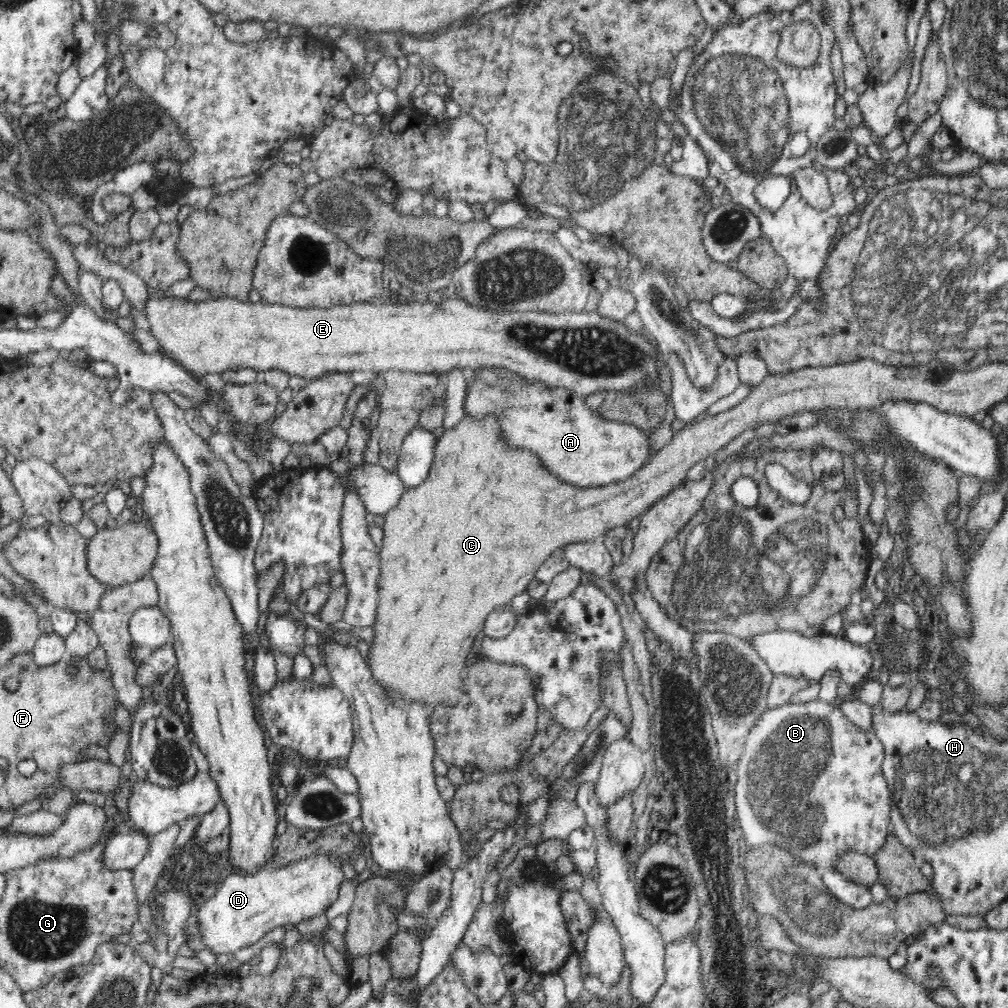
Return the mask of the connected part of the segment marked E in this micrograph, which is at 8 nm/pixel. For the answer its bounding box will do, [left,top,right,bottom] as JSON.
[143,294,659,400]

